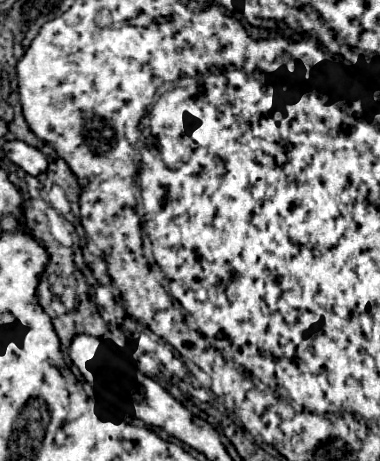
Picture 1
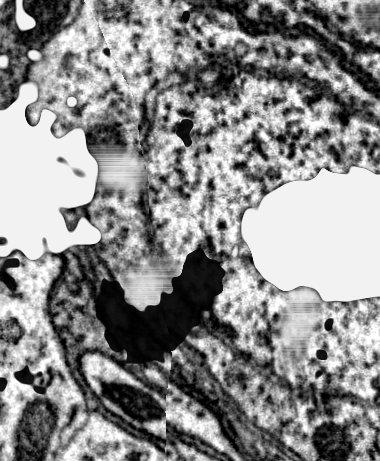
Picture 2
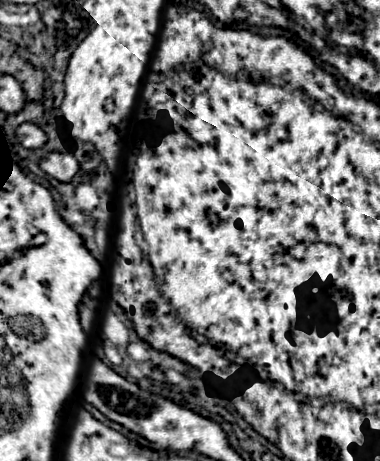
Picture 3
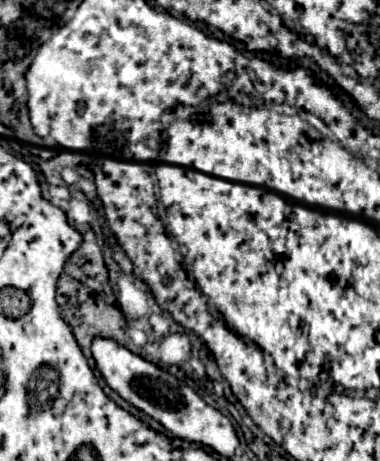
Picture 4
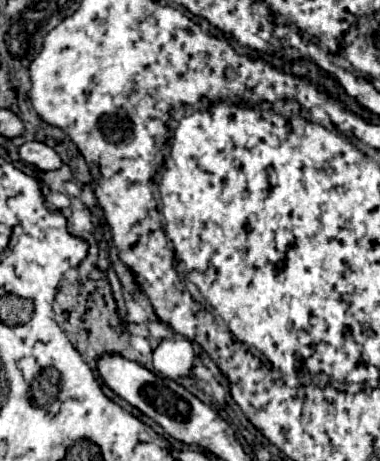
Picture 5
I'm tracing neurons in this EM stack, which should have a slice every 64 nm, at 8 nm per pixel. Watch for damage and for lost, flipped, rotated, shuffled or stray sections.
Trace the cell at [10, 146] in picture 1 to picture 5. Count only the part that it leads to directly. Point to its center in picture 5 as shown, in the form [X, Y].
[37, 153]

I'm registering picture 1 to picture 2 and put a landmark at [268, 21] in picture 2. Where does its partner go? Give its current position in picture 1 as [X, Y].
[270, 33]

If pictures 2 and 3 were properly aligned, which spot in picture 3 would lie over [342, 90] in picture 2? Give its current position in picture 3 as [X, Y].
[320, 87]

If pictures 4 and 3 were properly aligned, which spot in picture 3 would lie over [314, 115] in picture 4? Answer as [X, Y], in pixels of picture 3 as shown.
[290, 90]

